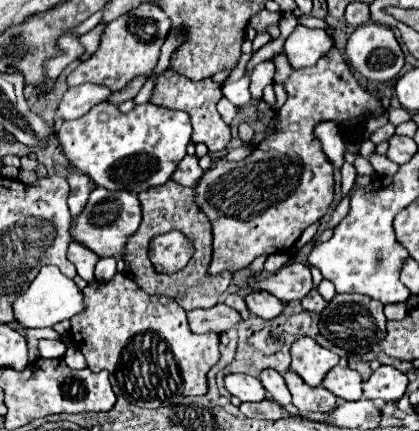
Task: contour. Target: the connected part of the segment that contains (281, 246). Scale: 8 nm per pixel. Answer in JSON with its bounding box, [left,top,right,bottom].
[195,46,385,274]

